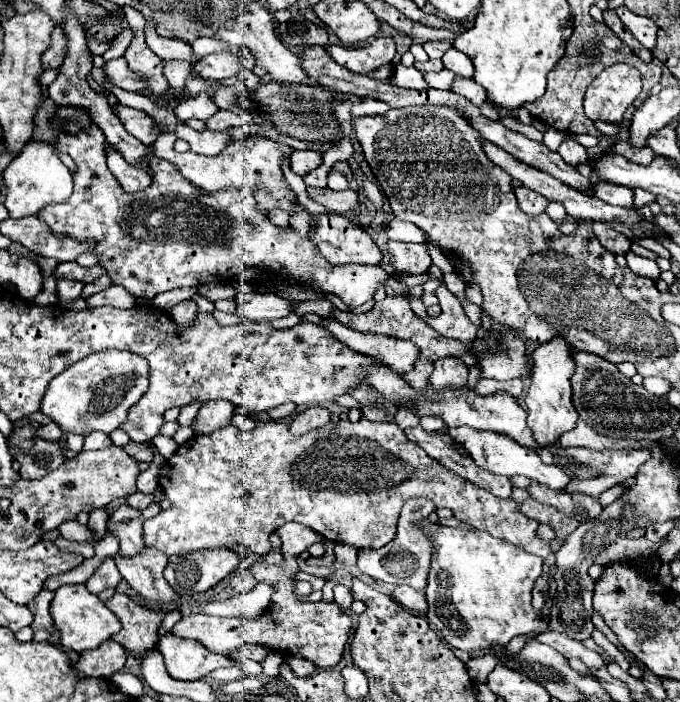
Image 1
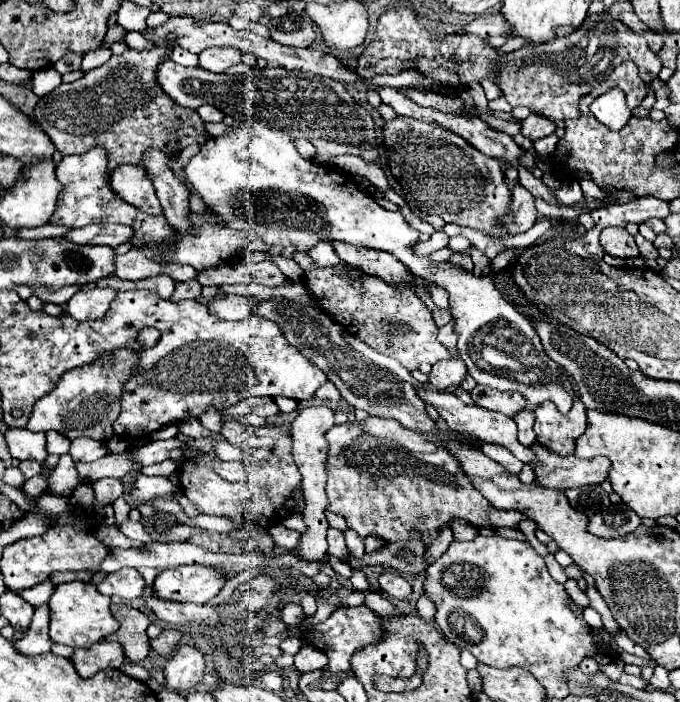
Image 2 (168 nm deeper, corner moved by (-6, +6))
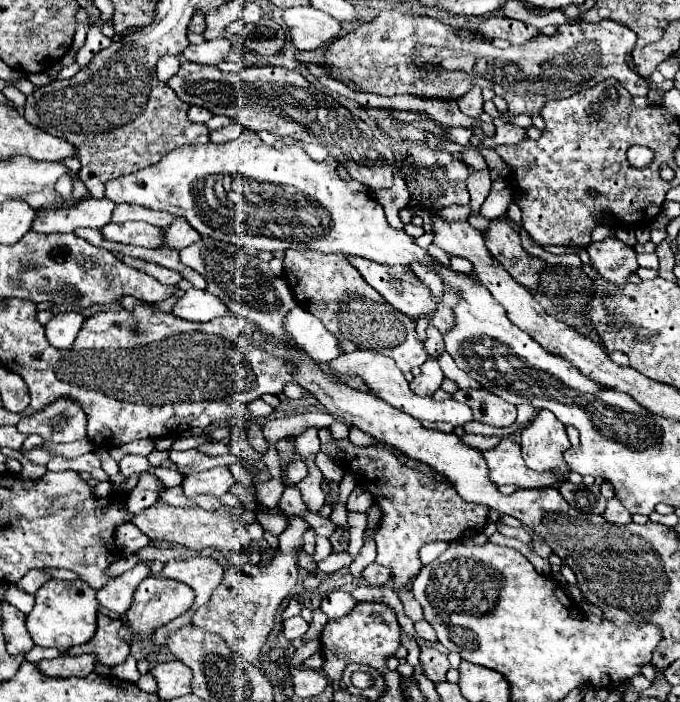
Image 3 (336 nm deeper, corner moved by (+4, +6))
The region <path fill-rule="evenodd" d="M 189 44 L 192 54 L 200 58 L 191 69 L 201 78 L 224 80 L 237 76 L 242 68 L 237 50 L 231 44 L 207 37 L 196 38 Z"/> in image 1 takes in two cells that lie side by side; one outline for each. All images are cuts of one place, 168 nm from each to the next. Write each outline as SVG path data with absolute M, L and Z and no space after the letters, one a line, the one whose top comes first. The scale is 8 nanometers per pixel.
M207 37L196 38L196 40L190 42L189 44L192 48L192 54L194 54L196 58L203 58L203 56L211 53L237 52L235 47L232 47L231 44L223 43L222 41Z
M232 52L211 53L191 65L191 69L201 78L224 80L238 75L241 63L238 54Z

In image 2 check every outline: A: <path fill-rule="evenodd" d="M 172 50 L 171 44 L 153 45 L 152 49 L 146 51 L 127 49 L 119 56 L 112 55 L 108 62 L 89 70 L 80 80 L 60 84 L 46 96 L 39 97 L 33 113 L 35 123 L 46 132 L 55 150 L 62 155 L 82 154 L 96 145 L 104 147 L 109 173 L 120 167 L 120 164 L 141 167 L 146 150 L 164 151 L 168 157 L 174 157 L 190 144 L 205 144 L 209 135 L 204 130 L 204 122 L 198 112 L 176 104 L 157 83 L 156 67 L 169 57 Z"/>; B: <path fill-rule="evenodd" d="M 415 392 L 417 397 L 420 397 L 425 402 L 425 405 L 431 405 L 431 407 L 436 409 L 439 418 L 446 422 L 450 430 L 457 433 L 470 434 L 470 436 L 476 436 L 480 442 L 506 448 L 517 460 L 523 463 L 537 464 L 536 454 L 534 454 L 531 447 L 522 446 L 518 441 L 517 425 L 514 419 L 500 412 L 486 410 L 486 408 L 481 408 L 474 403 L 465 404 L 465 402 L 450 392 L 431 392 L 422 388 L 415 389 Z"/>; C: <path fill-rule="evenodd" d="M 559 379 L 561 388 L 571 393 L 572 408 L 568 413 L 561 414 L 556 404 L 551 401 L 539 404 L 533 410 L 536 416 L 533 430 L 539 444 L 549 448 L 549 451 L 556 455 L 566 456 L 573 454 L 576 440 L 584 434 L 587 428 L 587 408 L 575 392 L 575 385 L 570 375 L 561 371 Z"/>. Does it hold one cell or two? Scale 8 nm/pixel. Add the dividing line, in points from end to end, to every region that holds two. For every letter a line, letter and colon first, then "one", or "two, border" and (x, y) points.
A: one
B: one
C: one

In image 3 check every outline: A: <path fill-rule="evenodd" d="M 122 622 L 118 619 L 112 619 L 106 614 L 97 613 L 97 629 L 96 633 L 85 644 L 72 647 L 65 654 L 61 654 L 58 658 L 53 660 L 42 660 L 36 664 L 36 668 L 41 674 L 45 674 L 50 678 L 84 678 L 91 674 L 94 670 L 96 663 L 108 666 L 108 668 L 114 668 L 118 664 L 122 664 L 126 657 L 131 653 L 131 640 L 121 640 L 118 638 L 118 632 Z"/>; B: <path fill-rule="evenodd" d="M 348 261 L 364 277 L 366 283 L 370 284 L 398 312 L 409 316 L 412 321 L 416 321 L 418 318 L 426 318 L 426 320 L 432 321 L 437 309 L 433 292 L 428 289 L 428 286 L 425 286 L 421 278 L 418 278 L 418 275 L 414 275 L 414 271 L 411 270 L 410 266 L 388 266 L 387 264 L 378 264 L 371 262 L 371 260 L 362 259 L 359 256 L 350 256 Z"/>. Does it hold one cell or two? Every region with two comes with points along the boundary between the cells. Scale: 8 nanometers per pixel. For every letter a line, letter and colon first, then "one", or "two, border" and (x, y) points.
A: two, border (64, 654), (90, 653), (96, 662)
B: one

